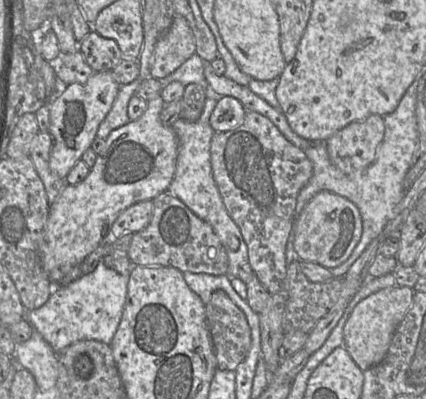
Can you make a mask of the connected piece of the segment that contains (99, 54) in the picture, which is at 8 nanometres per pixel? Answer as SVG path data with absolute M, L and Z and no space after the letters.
M94 30L78 43L78 50L94 72L111 71L123 58L113 39L104 38Z

